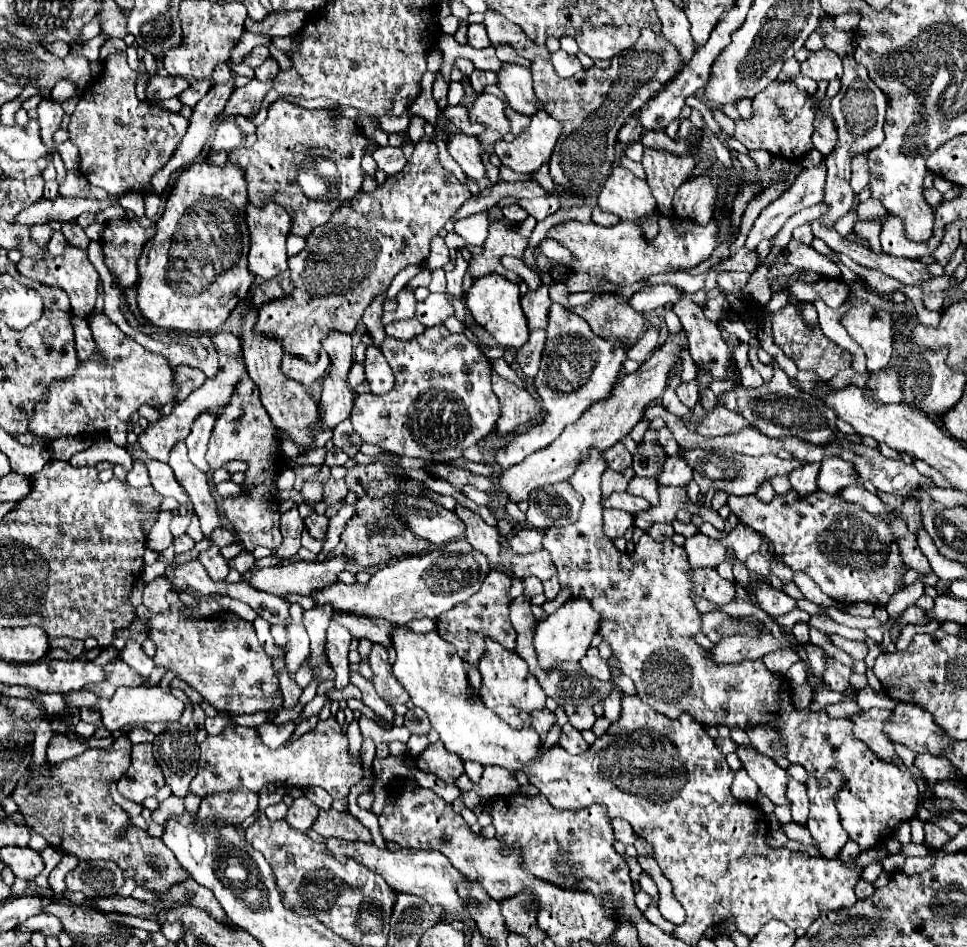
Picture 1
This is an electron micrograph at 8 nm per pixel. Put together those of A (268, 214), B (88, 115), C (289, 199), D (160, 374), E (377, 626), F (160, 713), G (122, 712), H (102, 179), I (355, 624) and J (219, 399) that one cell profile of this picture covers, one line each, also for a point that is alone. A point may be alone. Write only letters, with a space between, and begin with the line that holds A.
A
B H
C
D
E I
F G
J

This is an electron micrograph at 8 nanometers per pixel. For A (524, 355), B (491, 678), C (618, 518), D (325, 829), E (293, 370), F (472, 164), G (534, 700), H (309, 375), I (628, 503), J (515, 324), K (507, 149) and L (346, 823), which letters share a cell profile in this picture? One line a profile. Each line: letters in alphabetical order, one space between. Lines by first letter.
A
B G
C
D L
E H
F
I
J
K

